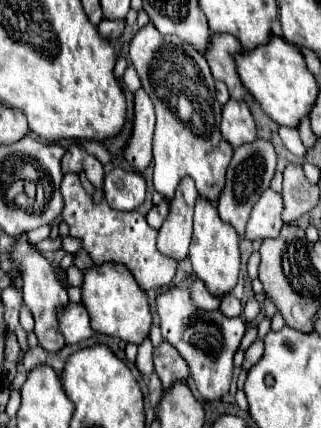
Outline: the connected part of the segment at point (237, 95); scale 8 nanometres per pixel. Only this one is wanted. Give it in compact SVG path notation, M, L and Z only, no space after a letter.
M226 34L226 36L218 36L212 40L208 52L204 54L204 58L208 60L208 66L212 70L212 76L216 80L222 80L228 90L230 96L234 100L244 100L246 96L246 88L242 86L238 72L236 72L236 62L234 56L242 52L242 46L238 44L238 40L234 40L234 36Z

